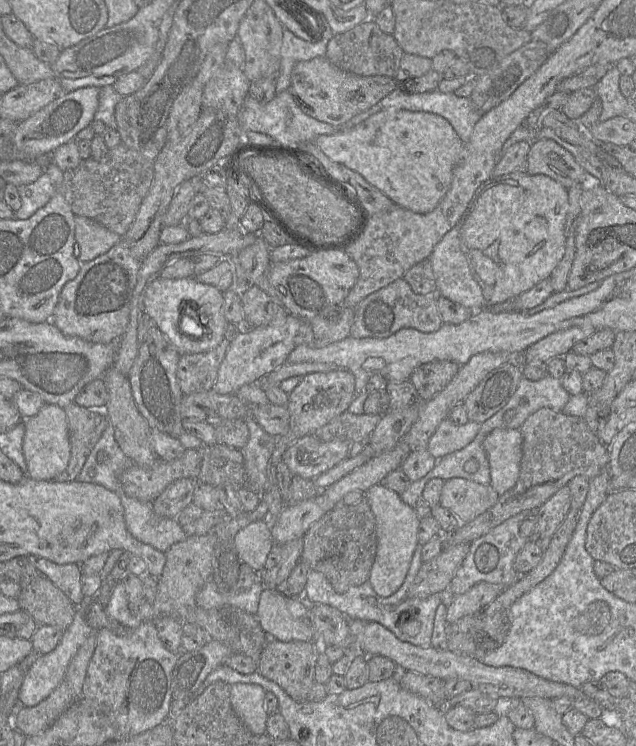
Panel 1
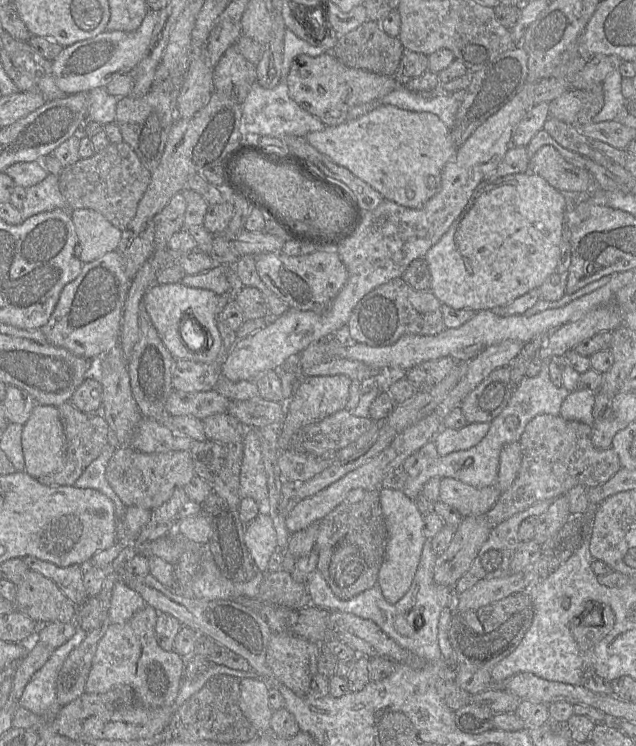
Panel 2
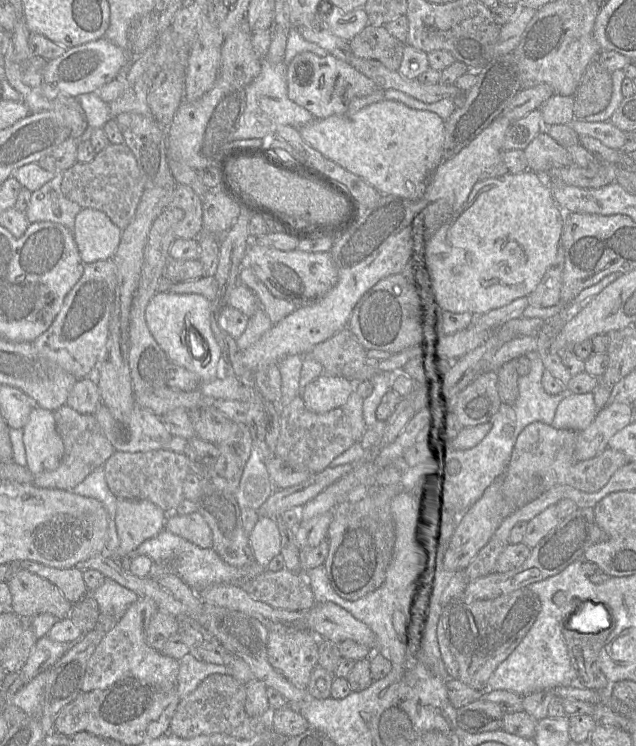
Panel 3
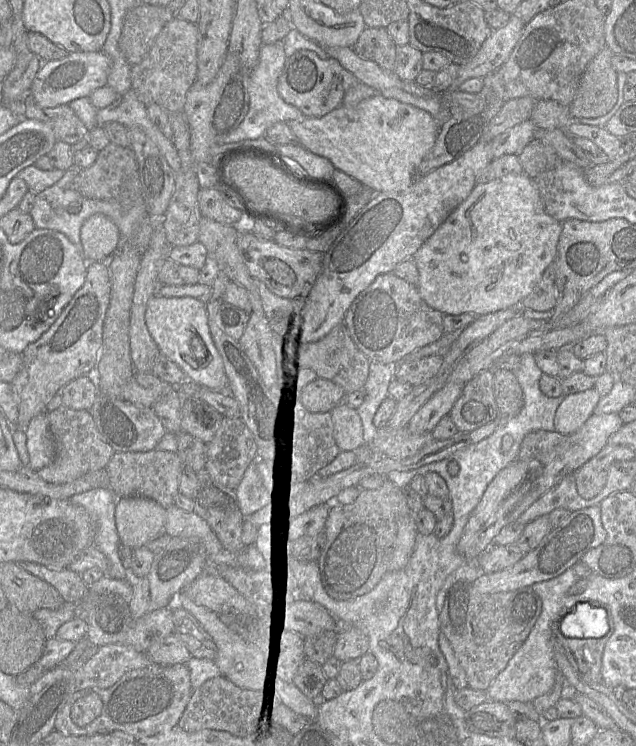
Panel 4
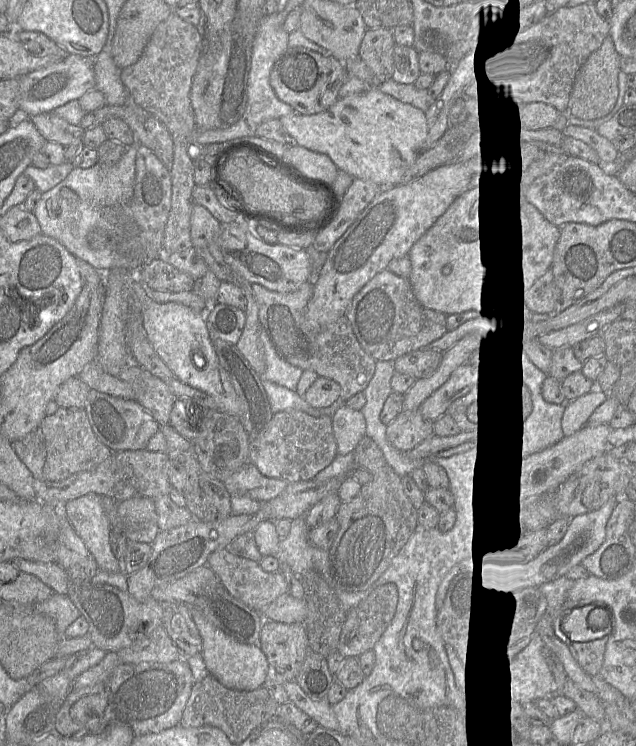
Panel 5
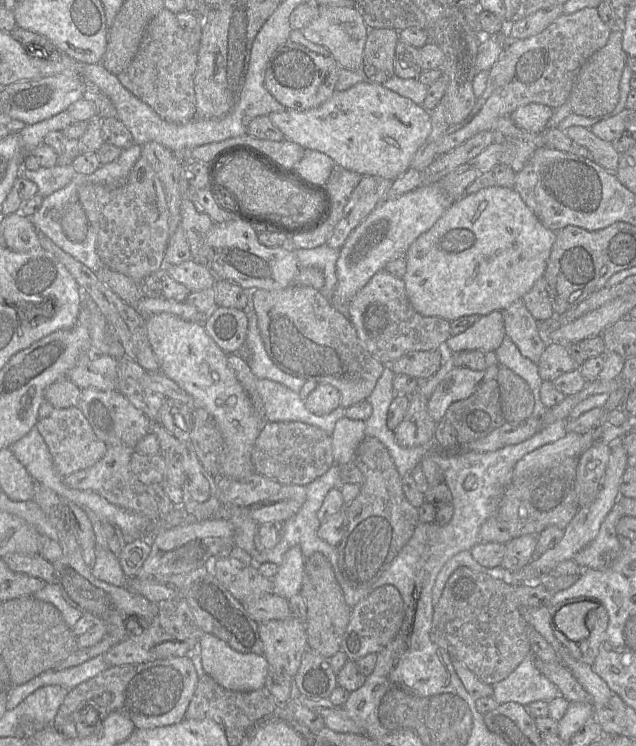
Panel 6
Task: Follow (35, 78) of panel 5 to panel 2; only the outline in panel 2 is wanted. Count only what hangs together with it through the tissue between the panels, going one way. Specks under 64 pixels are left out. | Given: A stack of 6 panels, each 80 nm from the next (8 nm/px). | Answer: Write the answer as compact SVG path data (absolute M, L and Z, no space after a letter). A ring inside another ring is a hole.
M149 10L134 31L104 31L93 38L64 47L52 61L52 73L58 89L66 95L88 93L92 89L105 87L117 76L130 73L149 48L158 23L158 13Z

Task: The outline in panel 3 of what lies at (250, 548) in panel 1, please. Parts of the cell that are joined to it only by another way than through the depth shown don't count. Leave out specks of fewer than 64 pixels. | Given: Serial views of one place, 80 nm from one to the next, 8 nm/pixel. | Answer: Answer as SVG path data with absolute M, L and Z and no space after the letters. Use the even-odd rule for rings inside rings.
M261 516L248 534L248 541L256 563L266 569L269 562L280 554L280 533L276 520Z

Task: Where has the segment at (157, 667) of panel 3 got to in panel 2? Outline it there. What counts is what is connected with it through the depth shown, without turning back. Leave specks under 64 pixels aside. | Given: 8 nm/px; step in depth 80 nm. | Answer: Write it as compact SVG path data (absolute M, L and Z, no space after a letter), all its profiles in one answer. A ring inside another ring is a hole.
M150 605L136 612L127 622L111 624L99 641L85 684L85 692L106 693L120 685L130 686L138 702L148 709L174 706L184 668L184 658L165 651L157 643L155 626L158 612Z

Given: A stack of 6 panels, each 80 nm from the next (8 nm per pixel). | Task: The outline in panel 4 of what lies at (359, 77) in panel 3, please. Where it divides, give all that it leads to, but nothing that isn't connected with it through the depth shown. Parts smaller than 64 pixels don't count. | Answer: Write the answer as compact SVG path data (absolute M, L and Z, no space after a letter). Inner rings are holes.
M299 50L286 58L277 90L286 103L297 107L304 116L322 117L342 105L345 93L358 83L355 75L337 59L323 59L311 50Z

